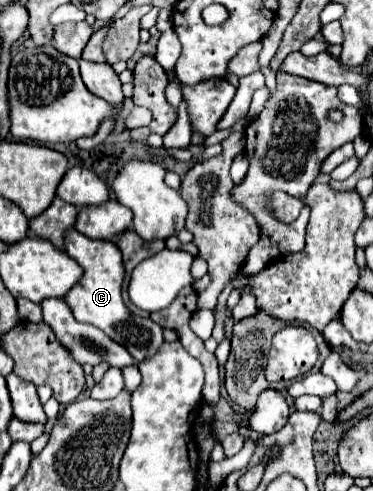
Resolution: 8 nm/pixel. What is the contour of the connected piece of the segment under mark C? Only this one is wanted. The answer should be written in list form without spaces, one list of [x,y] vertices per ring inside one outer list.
[[[76,229],[68,231],[64,251],[84,267],[84,279],[64,297],[64,301],[70,305],[74,317],[82,323],[96,325],[102,329],[110,339],[120,343],[128,349],[128,353],[134,357],[136,363],[154,357],[162,343],[162,327],[150,319],[132,317],[128,307],[122,301],[122,281],[124,281],[124,265],[122,265],[122,253],[112,241],[96,241],[90,239]]]

